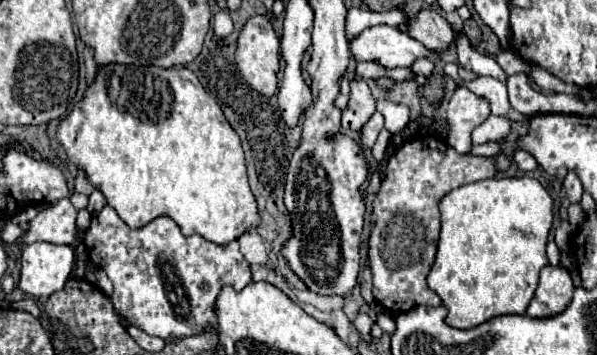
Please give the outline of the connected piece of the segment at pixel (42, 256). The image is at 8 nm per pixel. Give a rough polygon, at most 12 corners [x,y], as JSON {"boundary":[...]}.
{"boundary":[[26,245],[18,289],[60,291],[74,267],[68,245]]}

